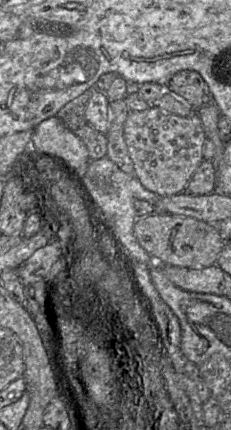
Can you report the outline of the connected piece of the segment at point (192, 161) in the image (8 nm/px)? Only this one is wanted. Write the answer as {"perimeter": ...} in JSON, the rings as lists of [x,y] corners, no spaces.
{"perimeter":[[[151,105],[144,111],[130,111],[124,123],[124,140],[136,177],[147,190],[159,197],[180,194],[197,170],[203,157],[206,135],[196,113],[181,117]]]}

